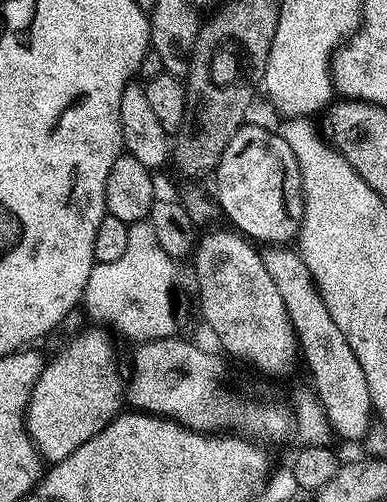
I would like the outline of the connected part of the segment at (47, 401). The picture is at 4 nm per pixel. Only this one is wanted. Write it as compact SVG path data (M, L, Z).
M94 326L91 332L82 332L63 352L45 361L42 372L38 375L36 386L30 395L30 403L26 405L26 431L38 449L41 459L46 462L66 460L88 438L98 436L115 416L124 408L124 372L118 365L118 352L110 341L111 333L101 327Z

